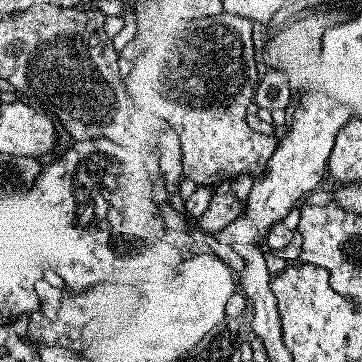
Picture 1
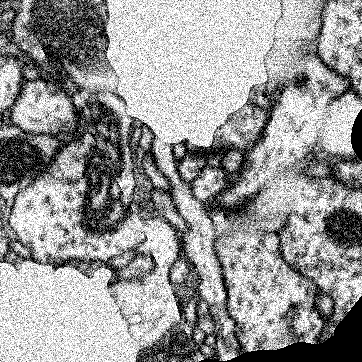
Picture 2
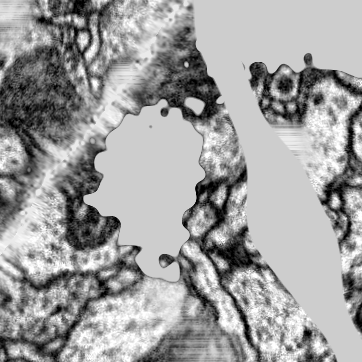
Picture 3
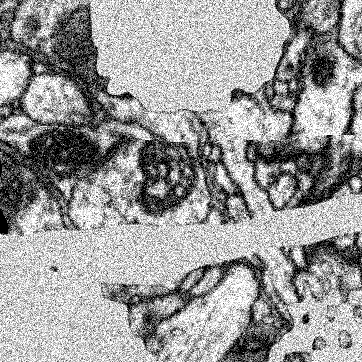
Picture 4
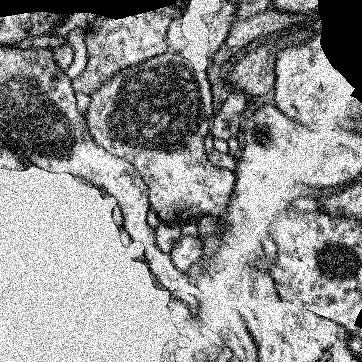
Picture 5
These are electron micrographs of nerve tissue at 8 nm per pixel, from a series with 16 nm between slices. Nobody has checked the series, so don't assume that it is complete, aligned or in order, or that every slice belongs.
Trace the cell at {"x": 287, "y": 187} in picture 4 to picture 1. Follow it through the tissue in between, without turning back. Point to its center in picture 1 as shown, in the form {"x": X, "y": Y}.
{"x": 223, "y": 210}

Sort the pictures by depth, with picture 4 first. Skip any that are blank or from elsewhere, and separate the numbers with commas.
4, 5, 2, 3, 1

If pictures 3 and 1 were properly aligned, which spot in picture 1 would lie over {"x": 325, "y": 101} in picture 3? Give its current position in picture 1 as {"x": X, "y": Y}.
{"x": 313, "y": 110}

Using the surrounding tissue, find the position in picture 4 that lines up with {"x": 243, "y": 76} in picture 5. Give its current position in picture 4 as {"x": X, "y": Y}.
{"x": 307, "y": 16}

